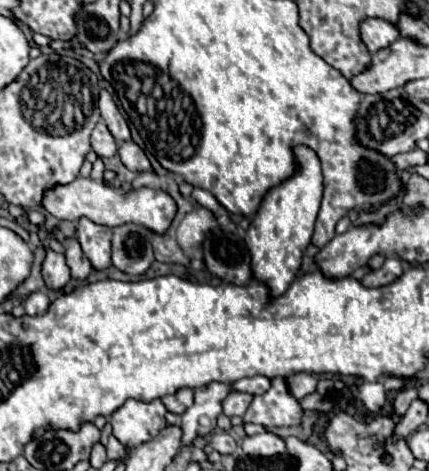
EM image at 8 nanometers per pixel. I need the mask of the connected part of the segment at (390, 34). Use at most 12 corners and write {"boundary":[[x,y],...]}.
{"boundary":[[363,19],[359,33],[371,53],[399,39],[385,19]]}

